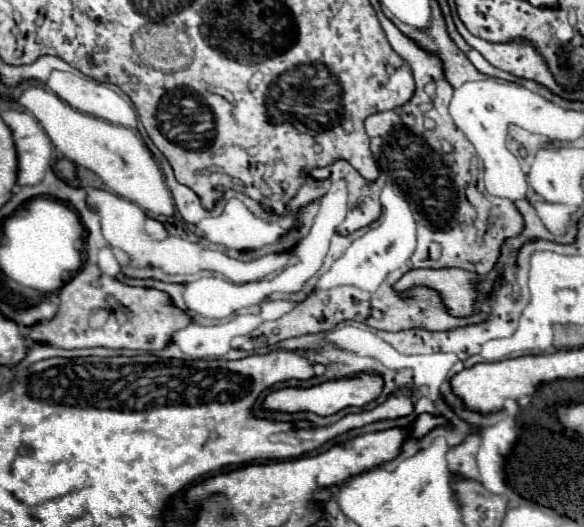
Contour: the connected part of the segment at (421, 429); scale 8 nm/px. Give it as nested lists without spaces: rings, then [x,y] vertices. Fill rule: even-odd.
[[[421,414],[421,416],[417,416],[417,420],[415,420],[415,424],[413,424],[413,436],[421,438],[421,436],[425,436],[431,428],[435,428],[437,424],[445,424],[445,420],[439,418],[439,416]]]

